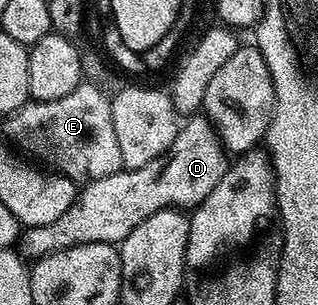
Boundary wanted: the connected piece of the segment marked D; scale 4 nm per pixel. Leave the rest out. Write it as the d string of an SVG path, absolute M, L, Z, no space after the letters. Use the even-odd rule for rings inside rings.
M190 116L178 127L176 140L166 153L148 160L135 170L121 169L112 176L104 176L95 182L87 182L78 191L72 208L52 224L27 226L20 234L20 254L23 259L37 260L57 250L67 250L89 242L120 244L148 216L171 208L199 206L220 184L228 165L228 151L218 137L218 131L205 116ZM199 117L199 118L198 118ZM187 206L187 207L186 207Z

